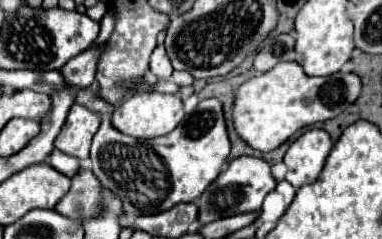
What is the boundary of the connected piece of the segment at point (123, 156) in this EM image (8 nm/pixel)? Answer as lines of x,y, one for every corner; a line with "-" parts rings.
80,90
76,102
102,116
102,126
96,132
90,150
92,172
104,188
122,200
126,214
148,216
164,212
180,202
194,202
218,178
230,154
222,104
216,98
202,100
194,114
182,120
170,134
152,140
136,140
112,128
110,116
114,108
92,90

